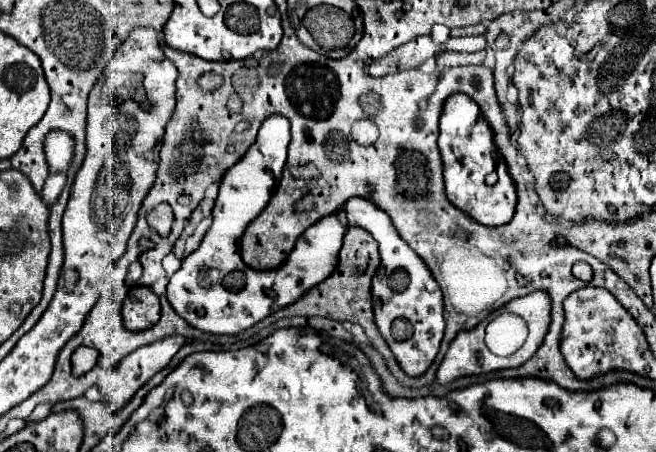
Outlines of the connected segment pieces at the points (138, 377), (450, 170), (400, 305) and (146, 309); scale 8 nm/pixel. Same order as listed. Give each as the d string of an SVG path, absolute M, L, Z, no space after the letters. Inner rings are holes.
M170 335L170 337L164 337L160 341L154 341L150 345L144 345L136 351L132 351L130 355L126 355L114 369L110 371L102 371L100 379L98 379L98 387L100 391L104 393L104 399L114 407L114 409L120 409L124 407L132 397L134 393L146 383L152 379L152 375L156 375L158 371L162 371L170 359L178 353L178 349L184 345L184 337L182 335Z
M458 93L444 103L438 147L444 163L444 189L448 201L456 209L472 217L476 223L482 223L486 227L506 225L514 215L516 187L506 171L504 159L498 155L490 125L486 123L486 119L482 119L478 105L468 95ZM492 171L496 171L498 181L496 185L486 185L484 179Z
M354 197L344 205L344 215L348 227L364 227L378 243L380 243L380 257L382 265L378 267L374 279L372 279L372 309L374 309L374 321L390 347L392 355L396 357L400 369L410 375L418 377L426 373L426 369L436 359L436 353L440 349L440 341L444 337L444 303L442 303L442 291L438 283L434 281L432 273L428 271L424 261L418 261L414 251L410 251L408 243L400 239L398 231L394 229L390 217L376 207L372 201ZM394 319L408 319L414 325L414 337L408 341L394 341L390 335L390 325Z
M134 285L122 305L122 317L130 331L150 329L160 319L160 299L150 287Z

